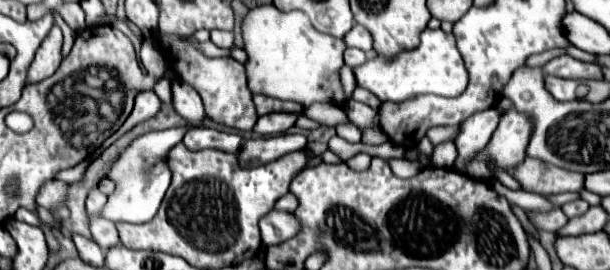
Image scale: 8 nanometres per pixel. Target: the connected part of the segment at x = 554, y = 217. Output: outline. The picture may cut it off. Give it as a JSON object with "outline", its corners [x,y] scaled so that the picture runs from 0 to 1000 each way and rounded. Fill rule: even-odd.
{"outline":[[[910,770],[907,785],[864,785],[861,781],[867,815],[882,856],[911,859],[920,852],[930,830],[930,800],[920,785],[920,770]]]}

